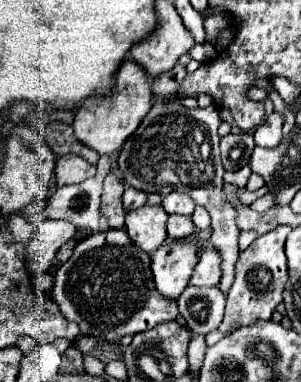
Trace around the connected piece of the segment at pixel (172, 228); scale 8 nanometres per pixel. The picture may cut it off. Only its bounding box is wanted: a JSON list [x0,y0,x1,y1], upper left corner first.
[167,215,195,239]

